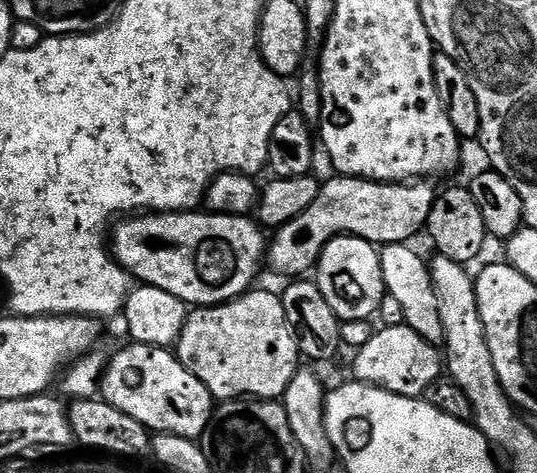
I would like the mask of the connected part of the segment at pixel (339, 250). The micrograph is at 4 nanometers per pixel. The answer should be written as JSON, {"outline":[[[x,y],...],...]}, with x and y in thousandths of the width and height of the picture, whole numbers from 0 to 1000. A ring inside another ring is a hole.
{"outline":[[[622,501],[603,522],[590,562],[590,600],[605,641],[641,679],[691,679],[711,649],[721,609],[713,596],[706,526],[670,501]]]}

